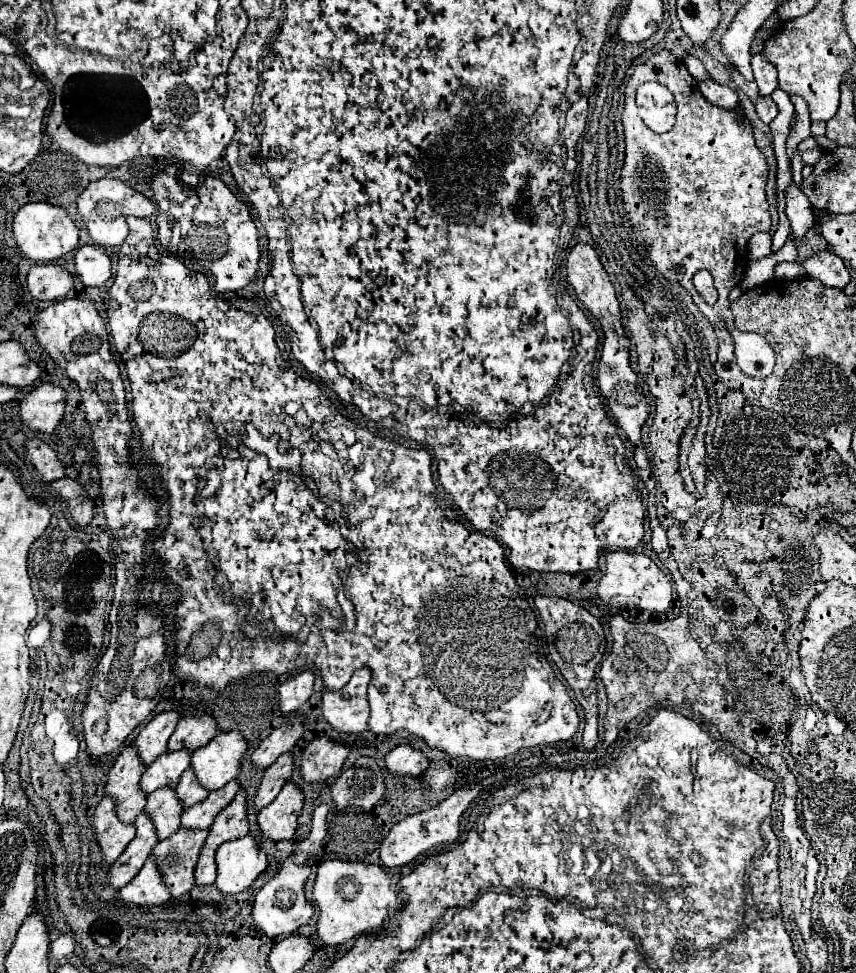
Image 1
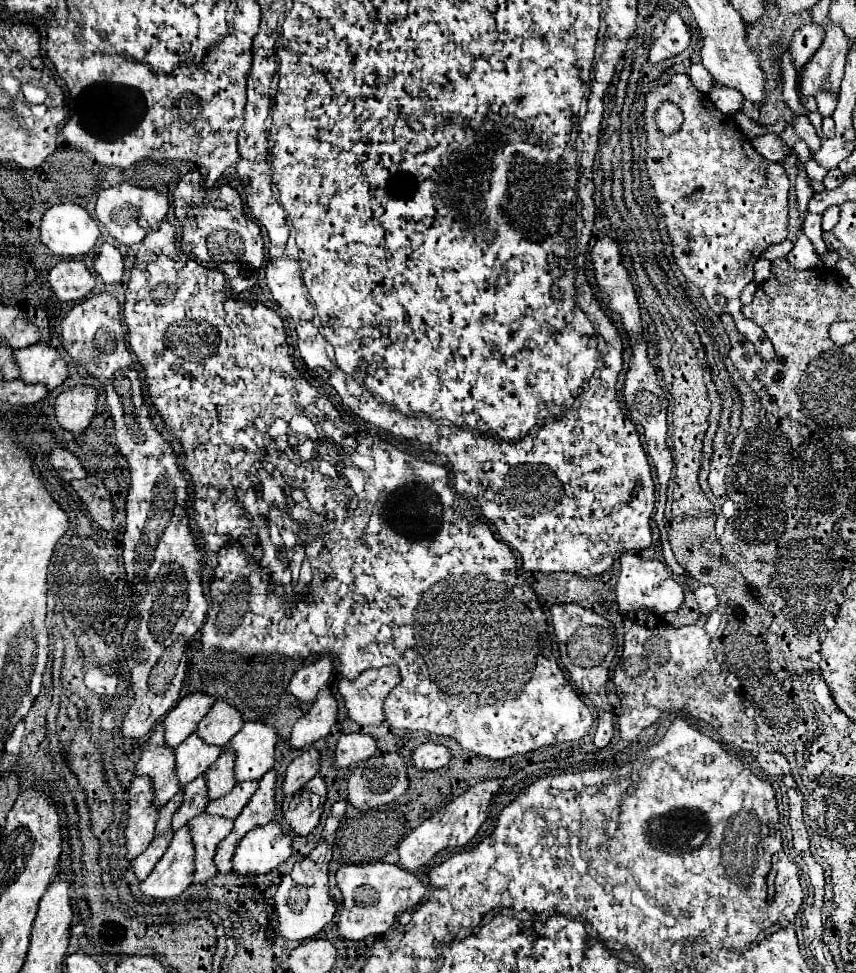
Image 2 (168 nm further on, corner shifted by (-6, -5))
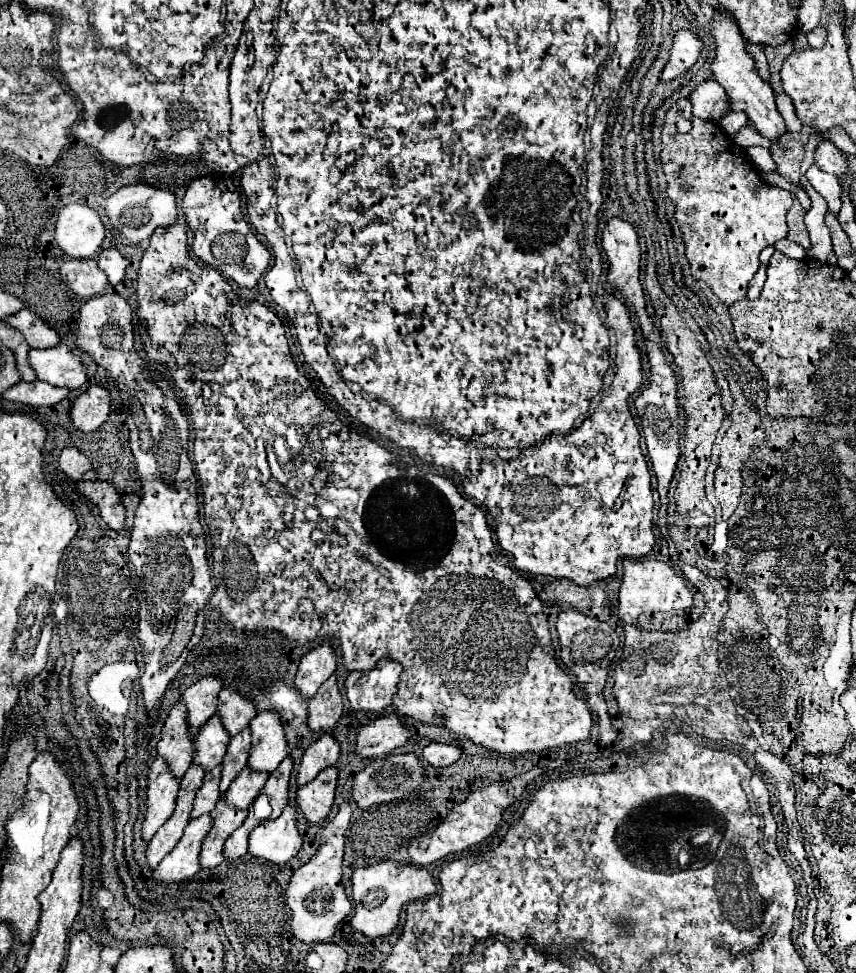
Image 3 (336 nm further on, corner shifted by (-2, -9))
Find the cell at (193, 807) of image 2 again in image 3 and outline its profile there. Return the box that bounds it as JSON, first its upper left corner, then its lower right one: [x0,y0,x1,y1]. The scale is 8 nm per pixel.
[191,766,223,818]

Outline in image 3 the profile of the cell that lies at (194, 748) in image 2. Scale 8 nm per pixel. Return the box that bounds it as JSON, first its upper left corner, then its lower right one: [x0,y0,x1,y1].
[193,714,231,770]

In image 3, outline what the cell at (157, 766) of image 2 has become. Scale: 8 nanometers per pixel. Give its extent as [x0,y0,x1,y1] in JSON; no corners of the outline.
[157,702,197,778]

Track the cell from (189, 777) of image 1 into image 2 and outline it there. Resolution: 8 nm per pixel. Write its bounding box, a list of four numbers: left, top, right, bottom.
[205,754,235,800]

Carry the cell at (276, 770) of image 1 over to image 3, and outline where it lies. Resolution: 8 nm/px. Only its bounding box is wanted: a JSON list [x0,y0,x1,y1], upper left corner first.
[297,734,341,786]

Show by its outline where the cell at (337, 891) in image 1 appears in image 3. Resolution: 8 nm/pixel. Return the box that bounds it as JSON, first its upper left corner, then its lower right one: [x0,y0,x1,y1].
[351,860,437,938]

